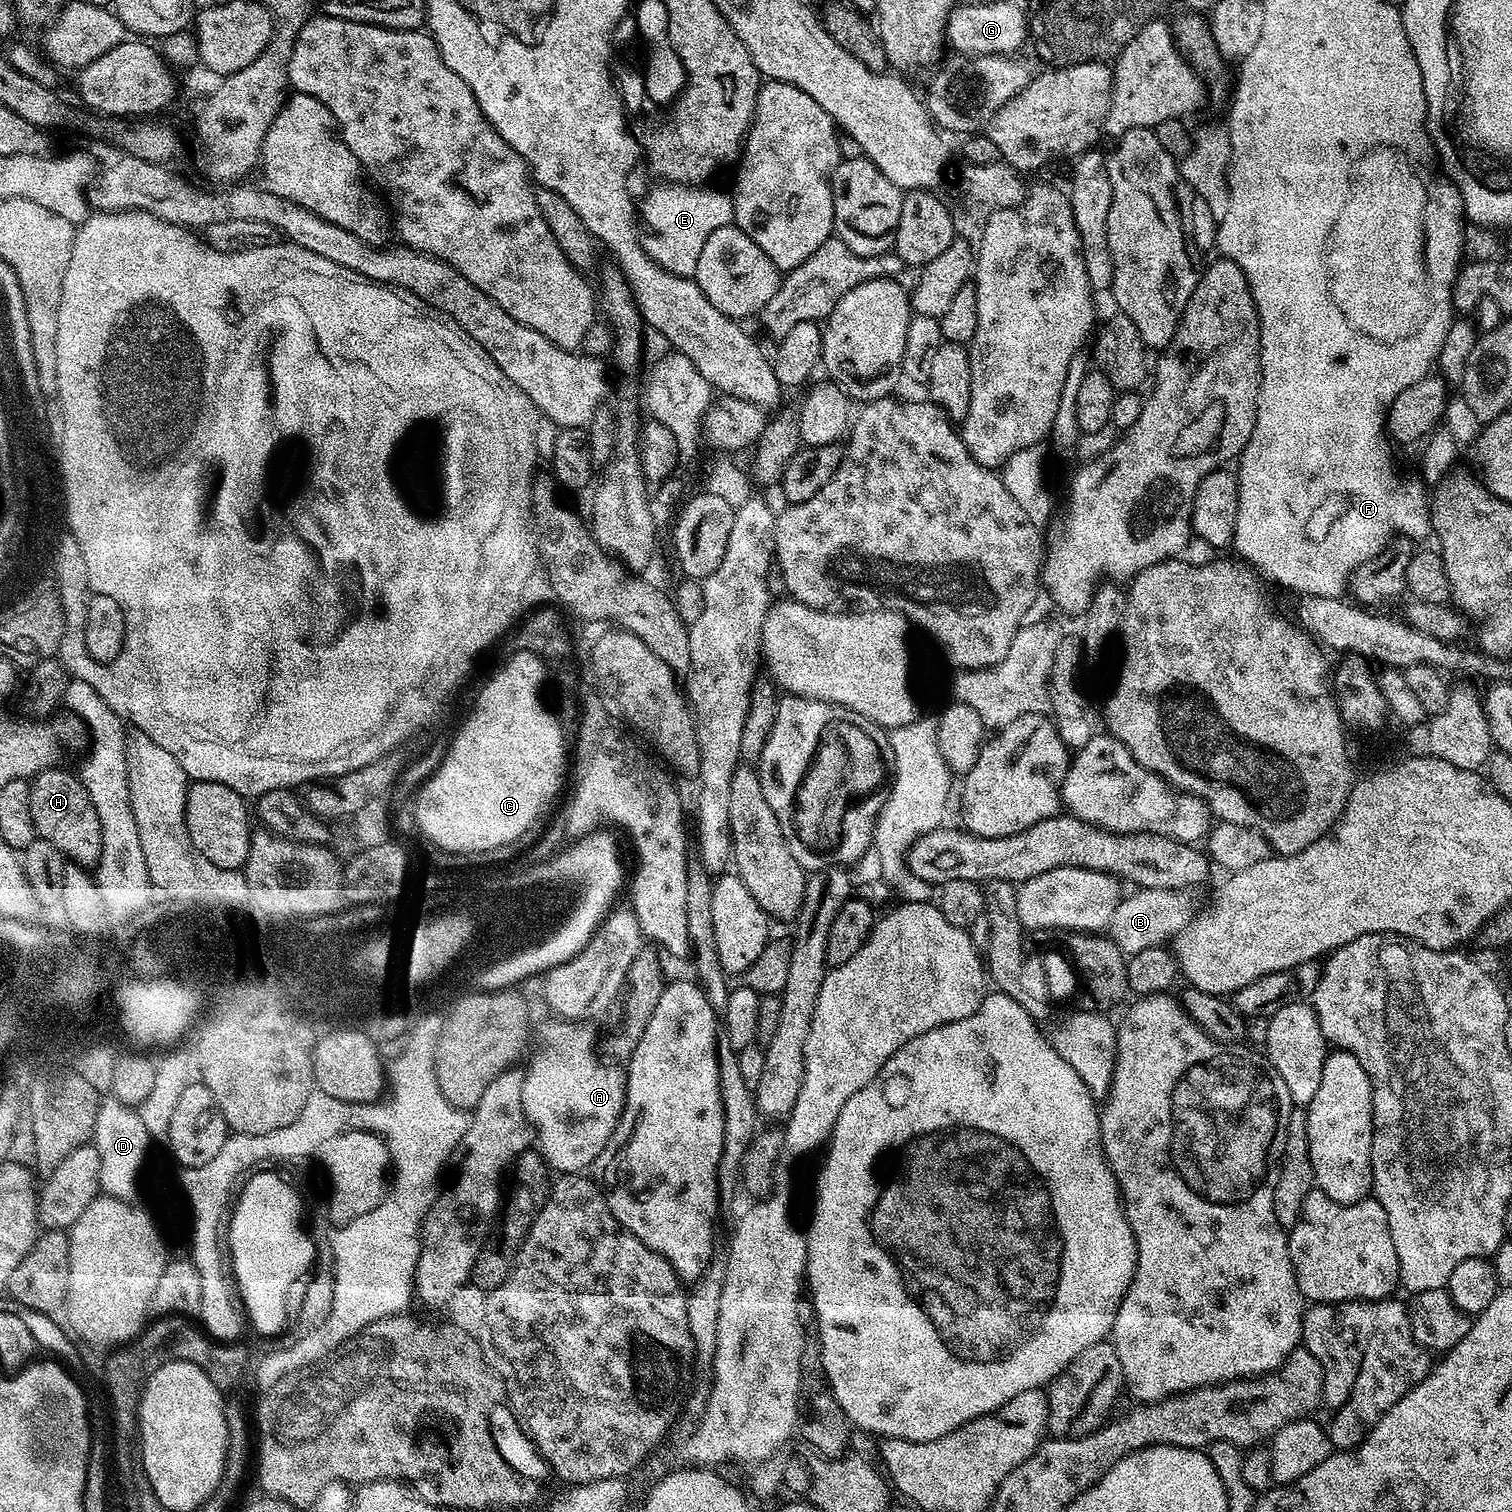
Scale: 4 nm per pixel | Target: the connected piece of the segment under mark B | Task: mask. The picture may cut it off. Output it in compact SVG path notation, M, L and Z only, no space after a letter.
M1140 888L1133 896L1125 895L1114 910L1114 918L1108 923L1107 935L1128 958L1137 955L1140 950L1167 945L1192 921L1192 894L1186 888Z

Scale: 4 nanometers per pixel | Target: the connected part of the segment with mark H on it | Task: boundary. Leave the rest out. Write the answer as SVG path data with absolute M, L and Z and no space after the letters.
M64 766L47 768L30 780L30 818L34 818L34 826L39 839L50 842L64 855L65 861L79 866L85 870L95 869L102 854L102 829L99 826L98 814L95 813L94 805L90 800L86 786L75 771L67 772Z

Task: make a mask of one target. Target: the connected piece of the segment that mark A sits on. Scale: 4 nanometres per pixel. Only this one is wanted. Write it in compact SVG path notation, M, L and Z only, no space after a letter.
M559 1018L549 1021L549 1024L541 1026L540 1045L533 1050L528 1069L522 1072L522 1106L532 1123L538 1151L549 1169L556 1174L580 1174L588 1170L584 1168L590 1167L596 1159L599 1161L600 1151L609 1147L616 1124L624 1112L626 1076L615 1063L605 1063L602 1059L598 1051L598 1036L588 1029L591 1027L587 1023Z

